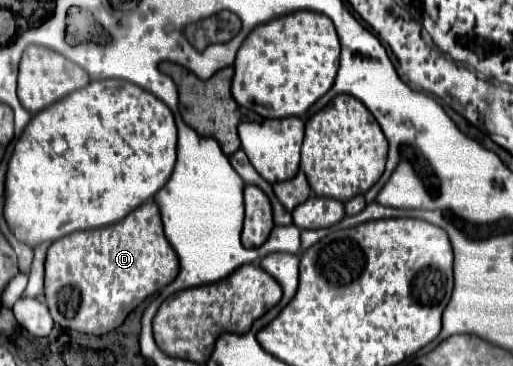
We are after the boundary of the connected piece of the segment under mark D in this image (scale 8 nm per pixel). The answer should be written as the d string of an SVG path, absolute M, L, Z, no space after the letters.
M149 200L147 204L139 206L135 212L125 216L123 222L97 230L79 230L67 234L65 238L55 240L47 252L45 262L45 300L53 320L59 326L83 334L101 336L105 334L101 332L105 330L105 320L107 320L107 332L121 326L131 310L135 310L147 296L171 284L177 274L179 274L179 258L163 234L159 206L153 200Z

